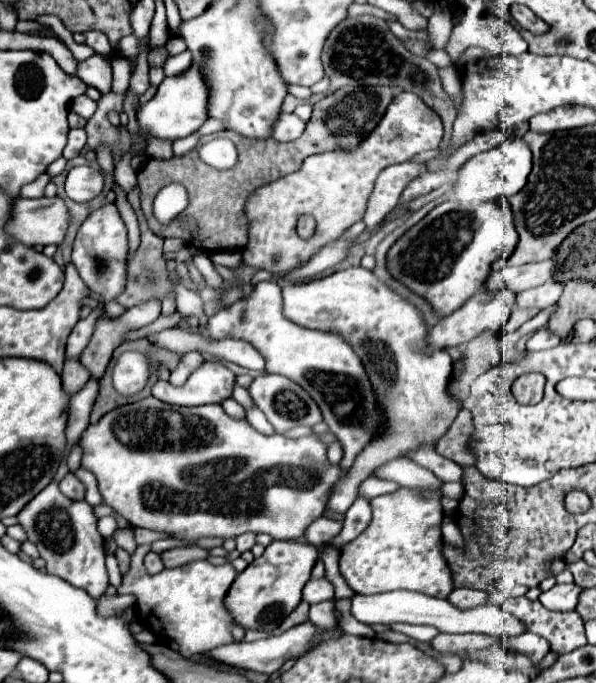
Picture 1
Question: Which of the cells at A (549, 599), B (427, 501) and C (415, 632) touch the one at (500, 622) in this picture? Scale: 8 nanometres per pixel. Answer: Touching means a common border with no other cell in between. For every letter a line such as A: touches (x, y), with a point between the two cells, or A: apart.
A: apart
B: touches (402, 589)
C: touches (418, 624)

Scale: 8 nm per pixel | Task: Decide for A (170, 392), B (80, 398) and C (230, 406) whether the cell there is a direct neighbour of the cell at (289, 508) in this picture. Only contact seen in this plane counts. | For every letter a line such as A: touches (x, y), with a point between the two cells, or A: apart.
A: touches (182, 405)
B: touches (83, 431)
C: touches (230, 415)

